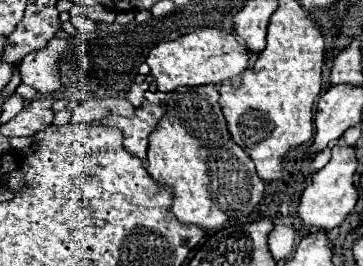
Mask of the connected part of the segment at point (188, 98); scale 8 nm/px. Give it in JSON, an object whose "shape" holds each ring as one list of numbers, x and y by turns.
{"shape":[[198,86,198,88,178,88,176,92,168,94,166,100,166,114,160,120,160,128,152,132,150,136,150,148,148,148,148,174,162,186,170,186,174,192,172,212,174,216,184,224,194,224,204,230,222,228,230,220,242,220,250,216,258,202,264,196,264,182,256,174,256,168,248,156,244,156,244,150,236,146,228,134,226,120,222,116,220,104,218,104,218,90,216,86]]}

